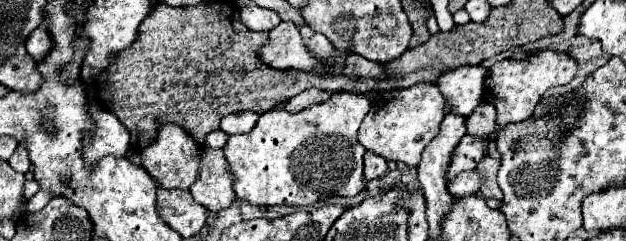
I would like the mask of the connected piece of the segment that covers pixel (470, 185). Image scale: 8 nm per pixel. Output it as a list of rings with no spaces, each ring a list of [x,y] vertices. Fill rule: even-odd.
[[[466,171],[460,177],[454,177],[450,181],[448,191],[452,197],[462,197],[462,195],[476,193],[480,189],[480,185],[482,185],[482,177],[476,171]]]

